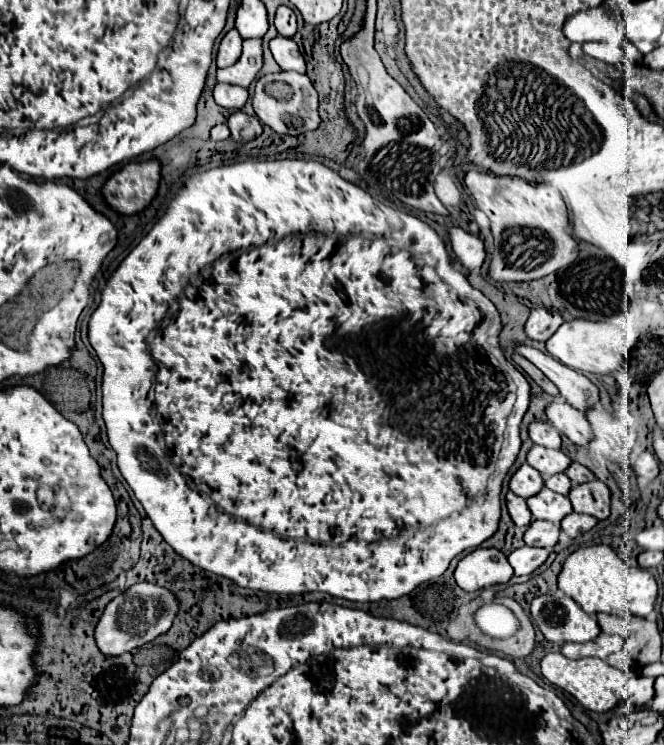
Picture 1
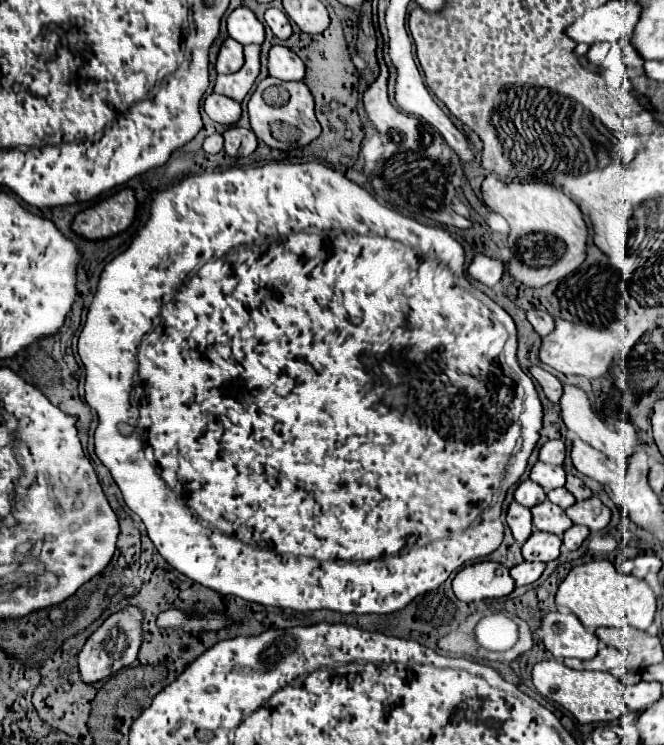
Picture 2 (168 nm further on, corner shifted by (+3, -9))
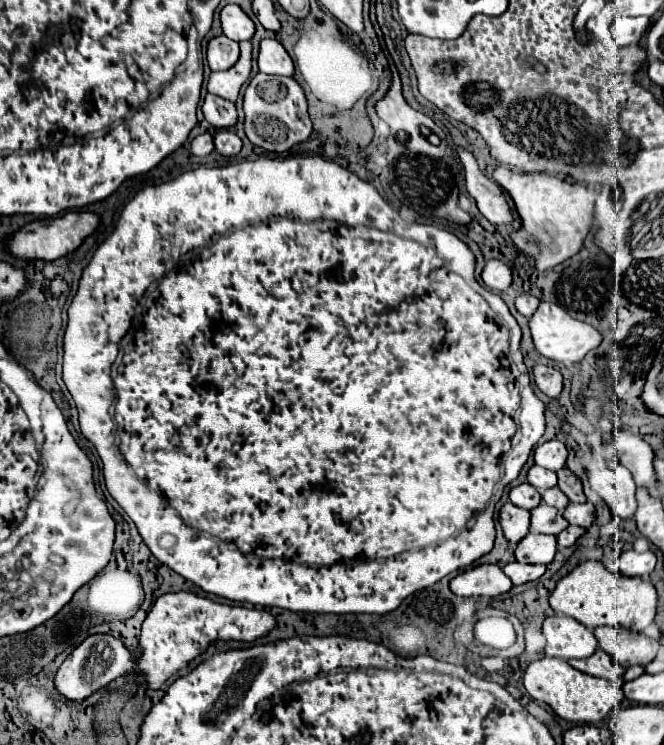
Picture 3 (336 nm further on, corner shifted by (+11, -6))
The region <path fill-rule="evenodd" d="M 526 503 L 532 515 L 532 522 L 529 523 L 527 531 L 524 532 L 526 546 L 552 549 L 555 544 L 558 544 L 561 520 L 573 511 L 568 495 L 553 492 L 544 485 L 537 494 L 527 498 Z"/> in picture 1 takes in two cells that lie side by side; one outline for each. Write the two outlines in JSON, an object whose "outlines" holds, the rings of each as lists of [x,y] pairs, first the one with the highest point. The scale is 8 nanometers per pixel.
{"outlines":[[[[547,486],[526,499],[532,519],[548,520],[553,524],[560,525],[561,520],[573,511],[568,495],[559,494],[549,490]]],[[[532,519],[524,533],[526,546],[552,549],[555,544],[558,544],[560,525],[548,520]]]]}

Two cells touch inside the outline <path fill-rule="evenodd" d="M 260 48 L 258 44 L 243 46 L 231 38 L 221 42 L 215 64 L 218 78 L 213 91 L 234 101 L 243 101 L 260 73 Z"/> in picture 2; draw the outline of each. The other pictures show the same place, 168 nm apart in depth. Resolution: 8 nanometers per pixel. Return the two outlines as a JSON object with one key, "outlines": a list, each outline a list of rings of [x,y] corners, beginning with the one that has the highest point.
{"outlines":[[[[228,38],[221,42],[217,58],[215,69],[218,74],[235,73],[244,66],[243,45],[234,39]]],[[[258,44],[243,46],[244,66],[235,73],[218,74],[213,91],[234,101],[243,101],[260,73],[260,48]]]]}

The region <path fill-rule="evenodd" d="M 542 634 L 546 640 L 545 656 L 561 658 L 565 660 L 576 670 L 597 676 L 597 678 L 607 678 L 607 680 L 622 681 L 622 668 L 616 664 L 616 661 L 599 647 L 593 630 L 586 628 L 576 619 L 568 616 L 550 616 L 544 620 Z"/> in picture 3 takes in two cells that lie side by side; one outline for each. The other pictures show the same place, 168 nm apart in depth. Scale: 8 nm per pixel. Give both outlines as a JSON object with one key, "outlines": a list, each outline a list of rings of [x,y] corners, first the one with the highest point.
{"outlines":[[[[568,616],[547,617],[542,634],[546,640],[544,655],[565,661],[588,658],[599,647],[593,630]]],[[[597,647],[592,656],[583,659],[570,659],[567,661],[572,668],[597,676],[597,678],[607,678],[607,680],[622,681],[622,668],[616,664],[616,661],[605,652],[602,647]]]]}

